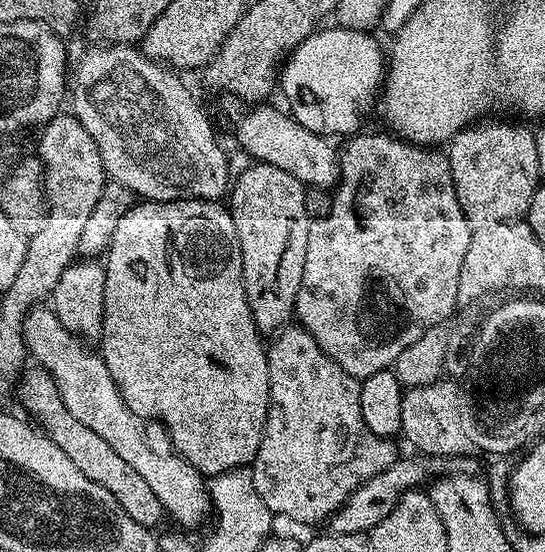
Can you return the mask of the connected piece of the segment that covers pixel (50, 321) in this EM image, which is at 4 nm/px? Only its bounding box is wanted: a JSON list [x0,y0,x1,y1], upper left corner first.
[24,308,213,528]

